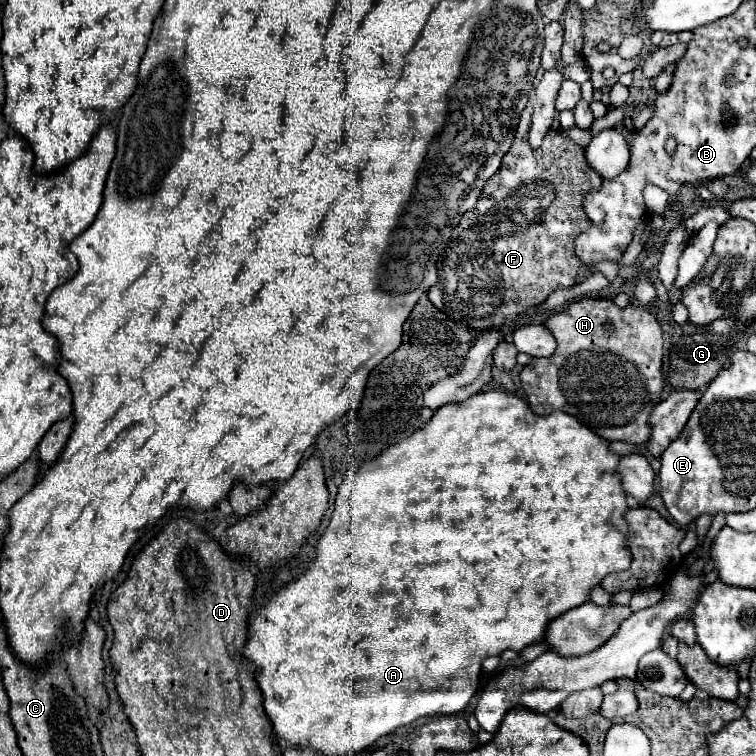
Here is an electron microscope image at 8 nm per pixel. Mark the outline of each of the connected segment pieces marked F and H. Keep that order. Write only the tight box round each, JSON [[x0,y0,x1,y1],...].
[[429,129,601,331],[521,299,665,445]]

